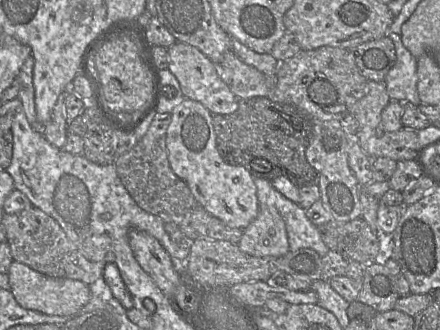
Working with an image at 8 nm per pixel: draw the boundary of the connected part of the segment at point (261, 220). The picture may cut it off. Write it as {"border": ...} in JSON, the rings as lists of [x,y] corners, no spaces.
{"border":[[[260,208],[255,219],[244,229],[239,249],[254,257],[280,257],[289,249],[286,226],[275,208]]]}

